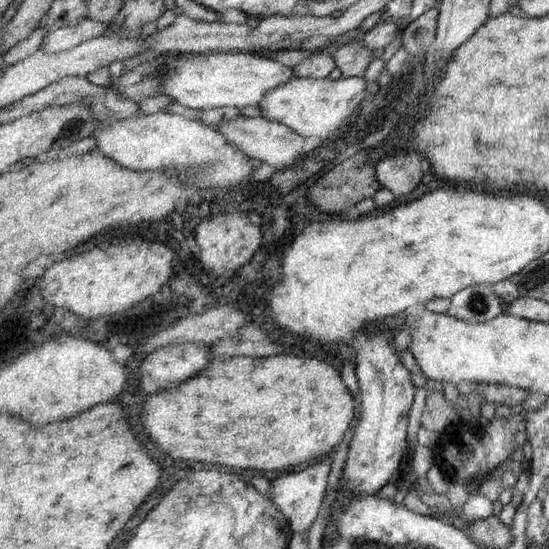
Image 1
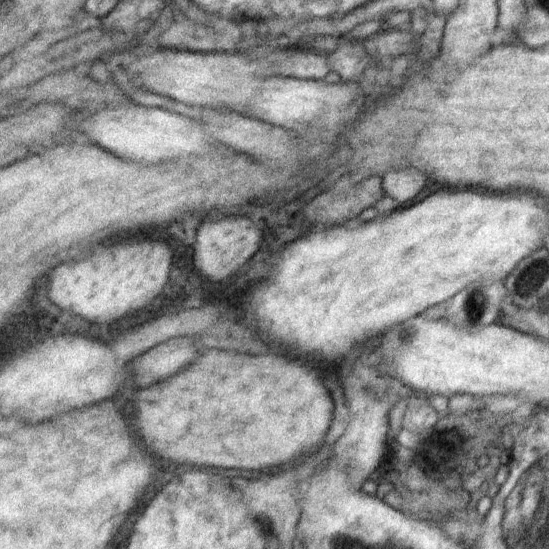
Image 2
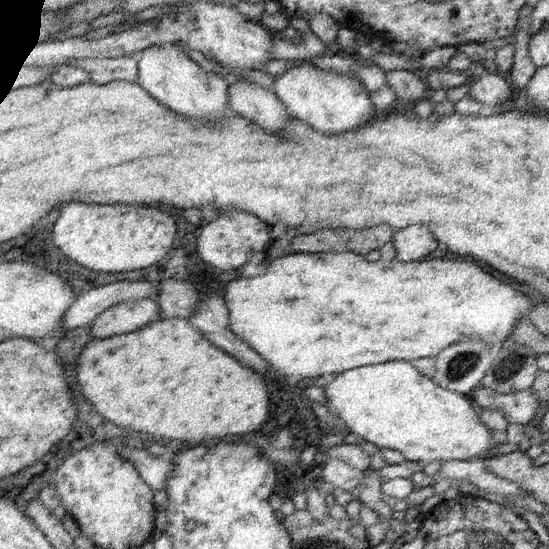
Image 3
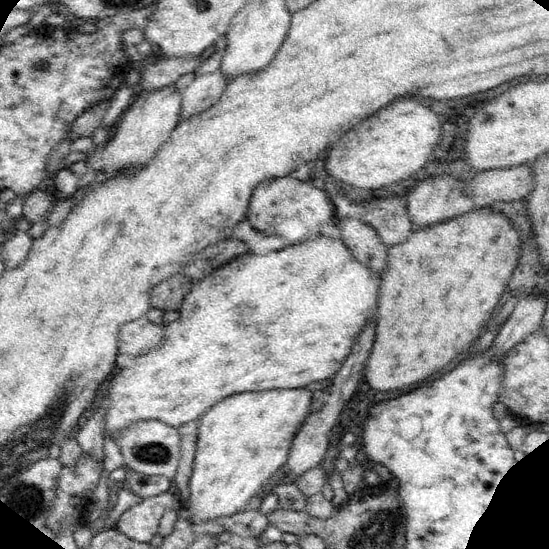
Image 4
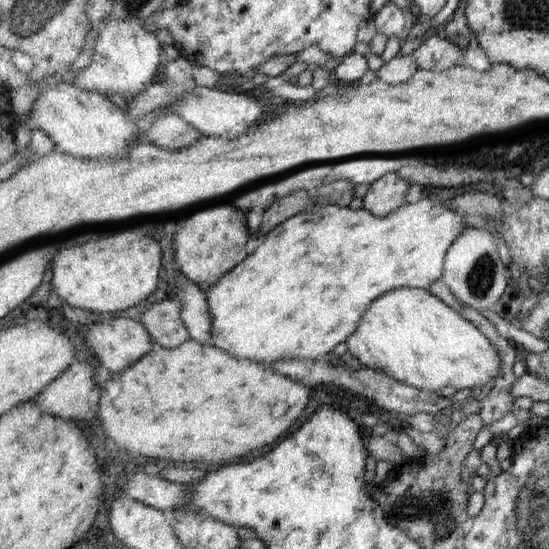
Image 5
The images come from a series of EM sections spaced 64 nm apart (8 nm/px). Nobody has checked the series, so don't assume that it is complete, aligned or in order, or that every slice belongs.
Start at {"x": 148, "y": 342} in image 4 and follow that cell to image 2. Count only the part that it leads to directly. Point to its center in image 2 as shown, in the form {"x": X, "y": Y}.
{"x": 403, "y": 186}

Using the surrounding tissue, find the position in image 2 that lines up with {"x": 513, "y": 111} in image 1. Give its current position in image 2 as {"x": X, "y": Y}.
{"x": 516, "y": 129}

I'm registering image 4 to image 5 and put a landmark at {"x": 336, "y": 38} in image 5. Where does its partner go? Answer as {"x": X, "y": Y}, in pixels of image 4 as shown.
{"x": 26, "y": 169}

